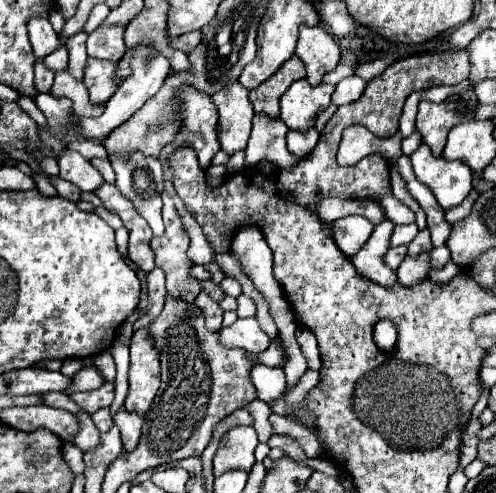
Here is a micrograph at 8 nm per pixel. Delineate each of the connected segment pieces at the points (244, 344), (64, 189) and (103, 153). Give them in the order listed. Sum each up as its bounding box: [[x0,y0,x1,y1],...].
[[219,316,271,354],[47,176,81,202],[71,140,107,160]]

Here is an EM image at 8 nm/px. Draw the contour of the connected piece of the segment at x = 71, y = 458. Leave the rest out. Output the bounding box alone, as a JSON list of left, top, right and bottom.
[63,444,85,474]

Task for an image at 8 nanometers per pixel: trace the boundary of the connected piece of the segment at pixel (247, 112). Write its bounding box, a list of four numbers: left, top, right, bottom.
[211,82,255,154]

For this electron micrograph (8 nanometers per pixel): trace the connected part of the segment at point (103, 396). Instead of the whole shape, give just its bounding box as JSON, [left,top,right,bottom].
[70,384,113,414]

